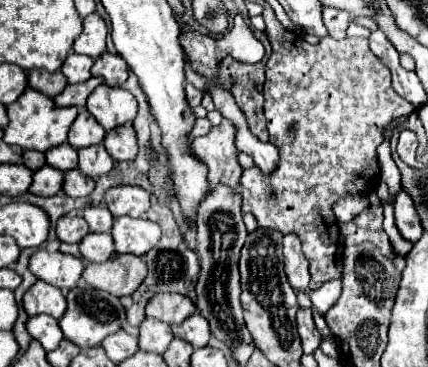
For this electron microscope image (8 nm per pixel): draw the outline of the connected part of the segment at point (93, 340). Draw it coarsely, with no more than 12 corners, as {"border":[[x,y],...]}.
{"border":[[73,288],[59,326],[79,348],[125,322],[117,296]]}

